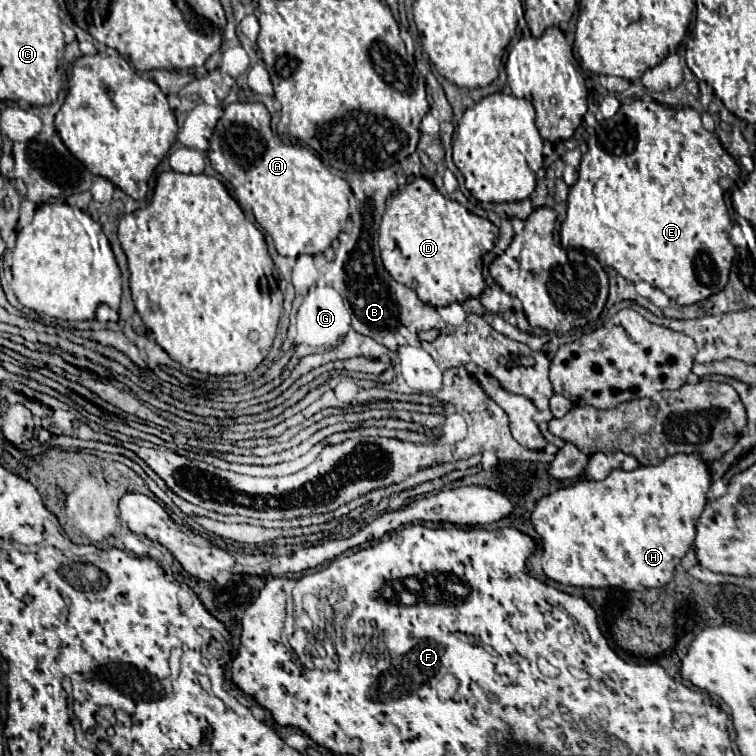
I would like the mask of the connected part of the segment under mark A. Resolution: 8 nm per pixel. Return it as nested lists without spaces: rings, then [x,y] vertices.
[[[234,102],[224,108],[224,114],[210,138],[208,158],[212,168],[226,178],[237,201],[247,206],[256,222],[272,236],[276,250],[282,256],[296,258],[298,254],[324,252],[342,232],[344,222],[348,220],[348,182],[332,174],[329,166],[310,148],[282,144],[282,140],[270,128],[270,112],[260,102]]]

